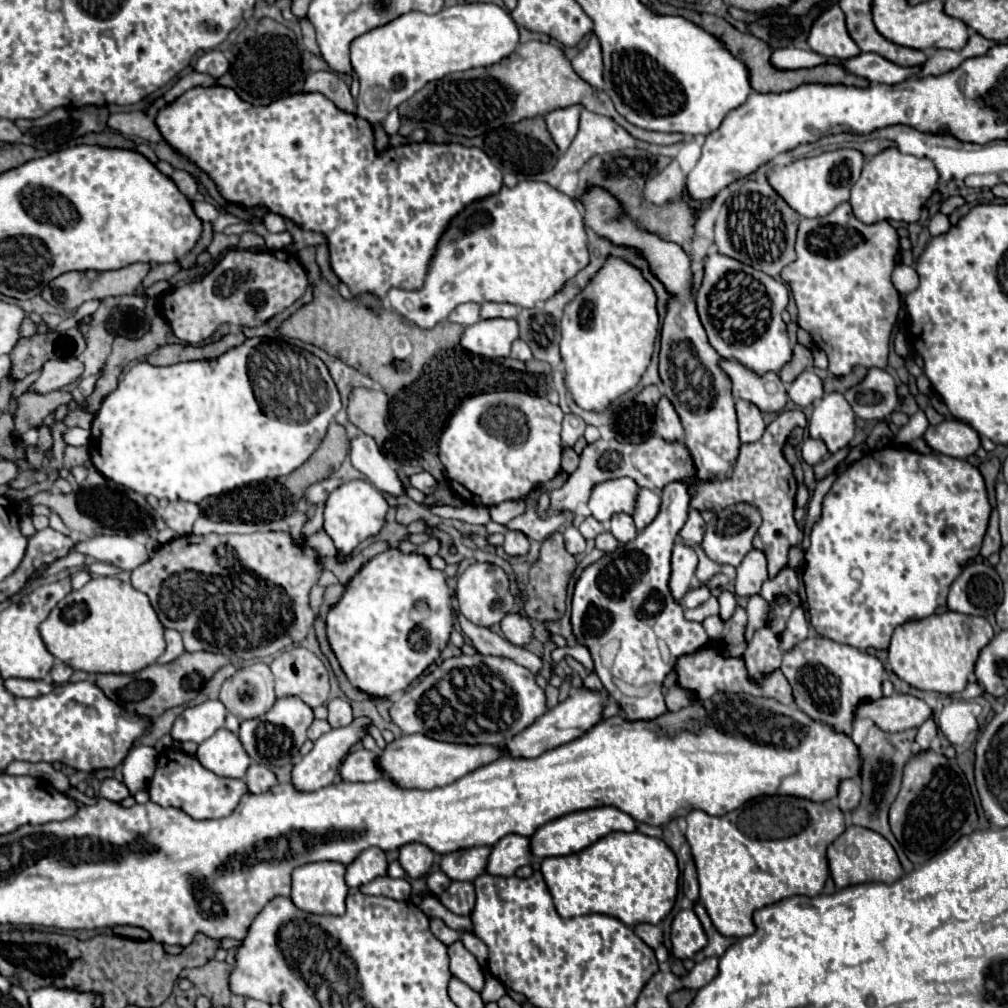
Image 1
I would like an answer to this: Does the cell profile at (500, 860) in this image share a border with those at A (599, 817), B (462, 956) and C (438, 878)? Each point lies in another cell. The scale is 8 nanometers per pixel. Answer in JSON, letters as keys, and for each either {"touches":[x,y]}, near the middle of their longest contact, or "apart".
{"A":{"touches":[529,848]},"B":"apart","C":"apart"}

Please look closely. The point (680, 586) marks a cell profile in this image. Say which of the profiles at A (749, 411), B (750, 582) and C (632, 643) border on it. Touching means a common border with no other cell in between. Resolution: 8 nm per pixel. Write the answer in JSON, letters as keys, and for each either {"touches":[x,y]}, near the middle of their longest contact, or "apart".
{"A":"apart","B":"apart","C":{"touches":[671,573]}}

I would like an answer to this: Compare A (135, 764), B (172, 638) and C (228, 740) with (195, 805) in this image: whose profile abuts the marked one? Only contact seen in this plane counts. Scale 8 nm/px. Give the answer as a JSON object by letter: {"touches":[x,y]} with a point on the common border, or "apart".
{"A":{"touches":[153,772]},"B":"apart","C":{"touches":[213,771]}}

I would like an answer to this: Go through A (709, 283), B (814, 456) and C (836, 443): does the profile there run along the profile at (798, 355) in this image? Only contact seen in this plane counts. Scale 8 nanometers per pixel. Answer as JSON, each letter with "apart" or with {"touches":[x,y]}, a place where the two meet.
{"A":{"touches":[789,360]},"B":"apart","C":"apart"}

